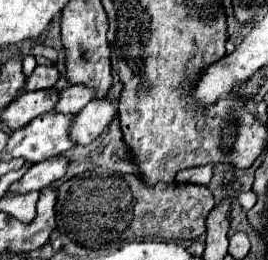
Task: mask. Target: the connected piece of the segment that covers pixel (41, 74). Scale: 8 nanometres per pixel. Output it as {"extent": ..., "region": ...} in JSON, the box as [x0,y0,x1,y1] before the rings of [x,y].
{"extent":[24,65,58,91],"region":[[[38,65],[28,77],[26,77],[26,85],[24,91],[38,91],[38,89],[50,89],[54,83],[58,81],[58,69],[46,67],[46,65]]]}

